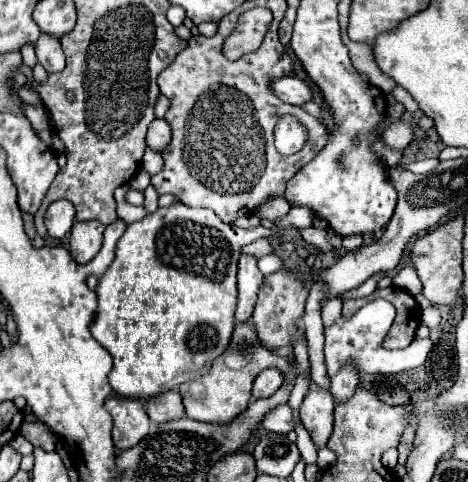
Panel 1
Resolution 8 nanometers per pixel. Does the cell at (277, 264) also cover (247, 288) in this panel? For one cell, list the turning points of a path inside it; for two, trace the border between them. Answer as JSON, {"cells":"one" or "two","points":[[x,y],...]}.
{"cells":"two","points":[[259,257],[258,268],[260,269],[260,272],[262,272],[262,274],[265,275]]}

